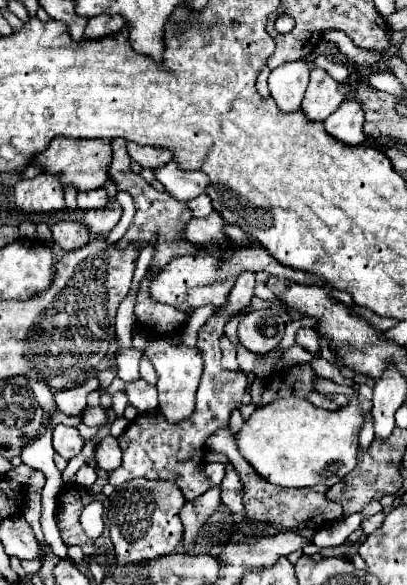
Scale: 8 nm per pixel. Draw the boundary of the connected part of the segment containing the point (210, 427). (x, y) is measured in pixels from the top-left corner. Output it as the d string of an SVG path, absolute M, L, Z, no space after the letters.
M247 270L241 272L229 298L227 298L227 304L223 308L219 308L199 330L197 348L201 350L205 368L203 368L201 384L197 390L197 406L195 406L195 412L191 414L191 418L187 418L185 422L179 422L179 424L169 424L169 422L165 422L165 418L161 418L161 412L155 410L155 412L141 414L137 420L133 420L131 426L119 436L119 446L123 450L123 464L117 470L109 472L109 482L113 486L133 480L133 478L139 478L139 476L149 478L149 480L161 478L161 480L175 482L187 500L197 498L199 494L203 494L205 490L209 490L213 486L201 472L203 456L205 456L205 438L209 434L213 434L219 426L225 426L229 422L231 410L241 406L241 398L247 388L247 376L241 370L227 372L221 368L219 340L225 334L223 328L229 322L229 318L251 304L253 288L255 288L255 274L247 272Z

